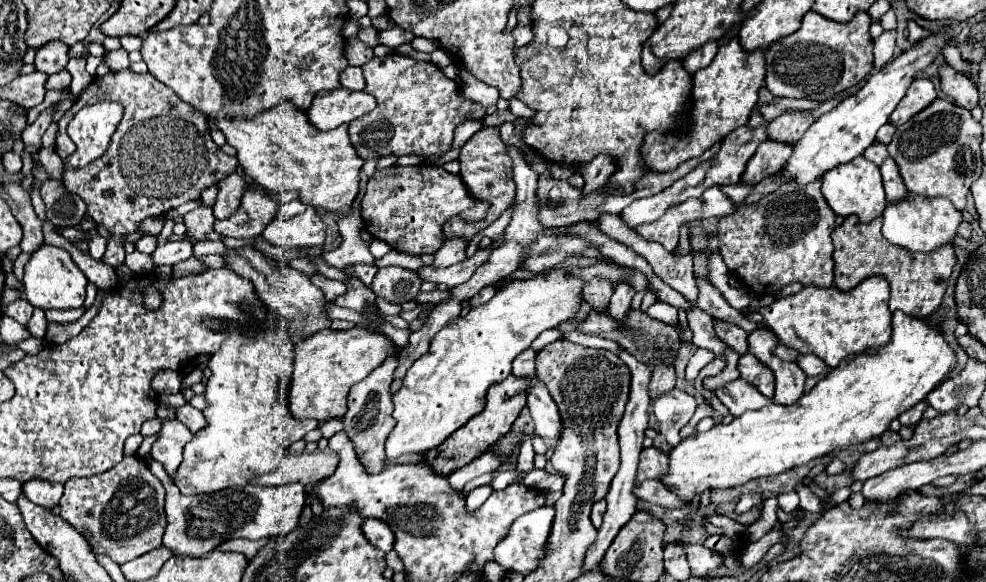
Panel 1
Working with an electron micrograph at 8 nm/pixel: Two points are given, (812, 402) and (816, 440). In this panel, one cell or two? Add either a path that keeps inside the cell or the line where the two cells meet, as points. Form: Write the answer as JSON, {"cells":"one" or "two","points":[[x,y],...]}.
{"cells":"one","points":[[811,440]]}

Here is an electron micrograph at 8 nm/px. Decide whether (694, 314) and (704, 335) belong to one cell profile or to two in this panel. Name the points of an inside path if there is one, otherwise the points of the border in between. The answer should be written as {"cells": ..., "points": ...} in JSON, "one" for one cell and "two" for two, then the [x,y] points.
{"cells":"one","points":[[697,325]]}

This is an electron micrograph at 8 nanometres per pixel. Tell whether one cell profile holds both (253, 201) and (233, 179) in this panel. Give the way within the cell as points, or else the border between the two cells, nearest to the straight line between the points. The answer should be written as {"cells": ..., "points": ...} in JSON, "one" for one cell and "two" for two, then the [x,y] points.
{"cells":"two","points":[[215,219],[225,220],[232,217],[232,214],[235,214],[236,210],[240,207],[244,192],[248,189]]}

